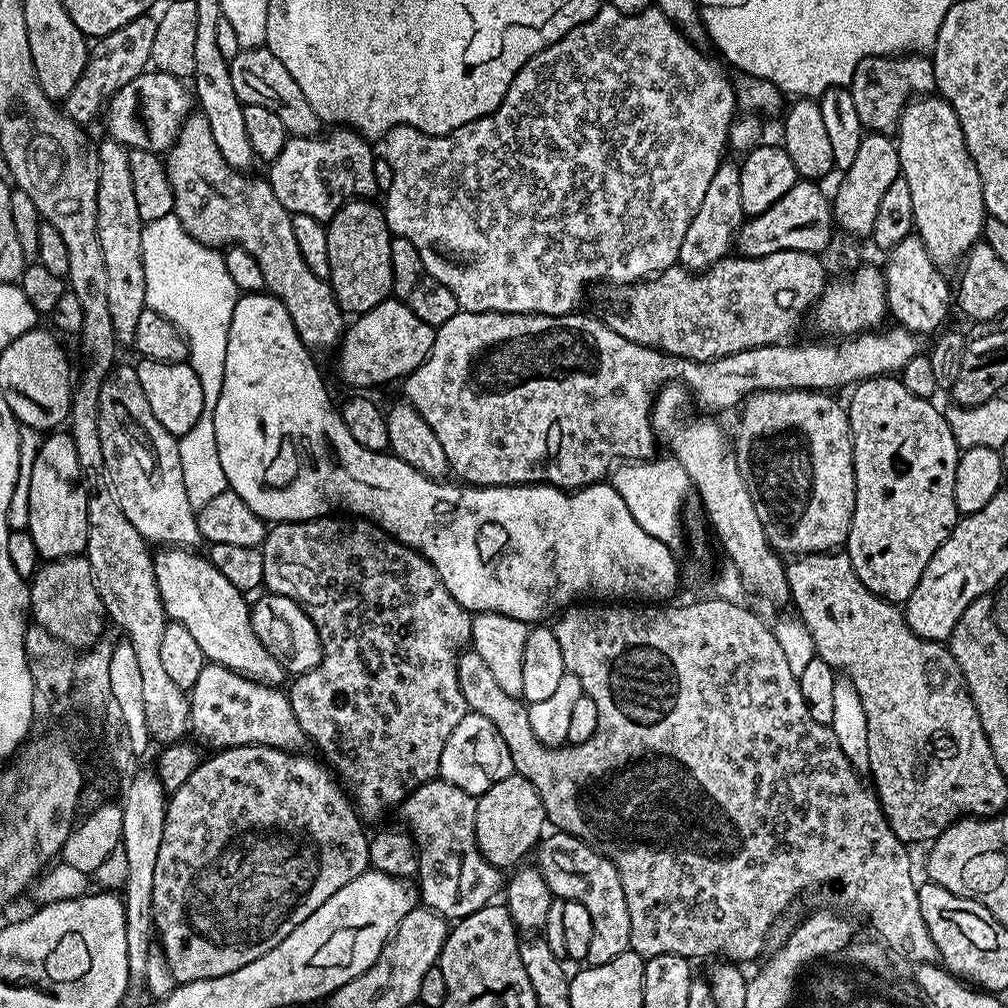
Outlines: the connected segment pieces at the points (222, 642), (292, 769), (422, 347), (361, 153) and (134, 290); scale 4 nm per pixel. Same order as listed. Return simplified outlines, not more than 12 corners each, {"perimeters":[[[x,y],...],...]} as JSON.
{"perimeters":[[[199,551],[152,557],[169,621],[205,661],[259,684],[285,670],[258,642],[252,609]],[[201,759],[167,797],[158,946],[177,984],[274,950],[369,871],[368,844],[319,759]],[[383,300],[345,329],[346,383],[403,379],[433,348],[435,327]],[[347,126],[292,136],[266,179],[327,222],[377,195],[373,145]],[[99,141],[98,246],[110,322],[131,345],[146,307],[129,149]]]}

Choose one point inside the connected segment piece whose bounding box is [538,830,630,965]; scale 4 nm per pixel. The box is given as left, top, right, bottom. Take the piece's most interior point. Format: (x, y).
(574, 871)

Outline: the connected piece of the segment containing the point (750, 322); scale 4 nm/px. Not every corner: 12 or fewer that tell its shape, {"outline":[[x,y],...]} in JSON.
{"outline":[[815,252],[733,255],[611,289],[599,315],[683,360],[778,344]]}

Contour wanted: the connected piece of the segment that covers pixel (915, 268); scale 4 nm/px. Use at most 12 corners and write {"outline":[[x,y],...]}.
{"outline":[[920,237],[882,264],[891,319],[927,338],[954,308],[954,288]]}

